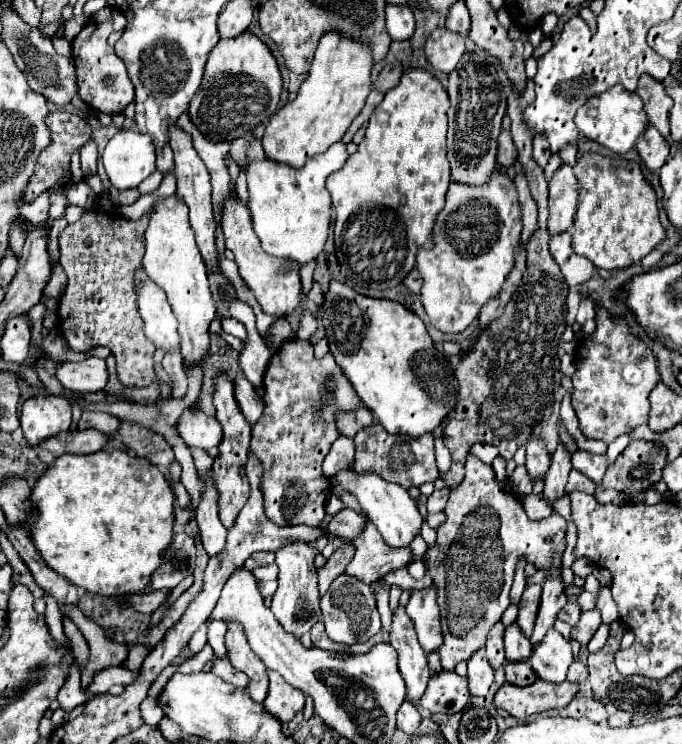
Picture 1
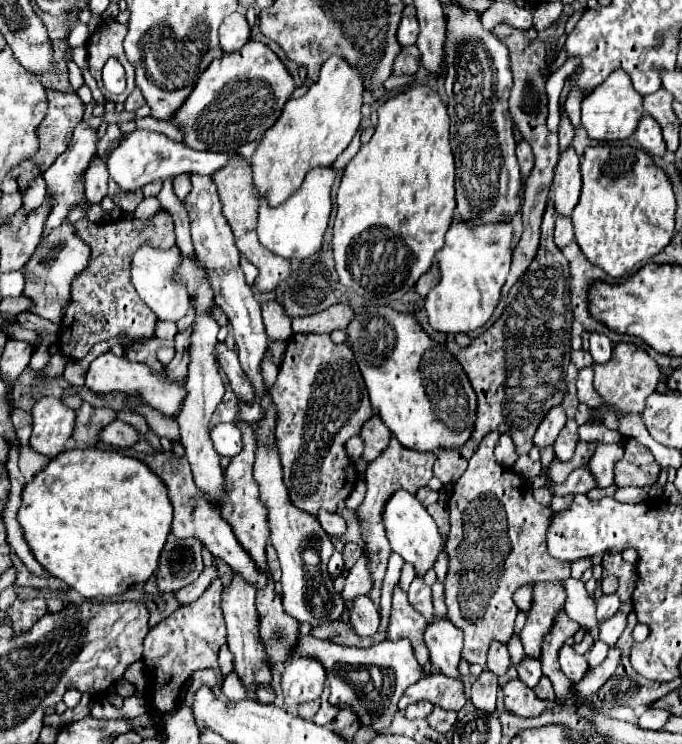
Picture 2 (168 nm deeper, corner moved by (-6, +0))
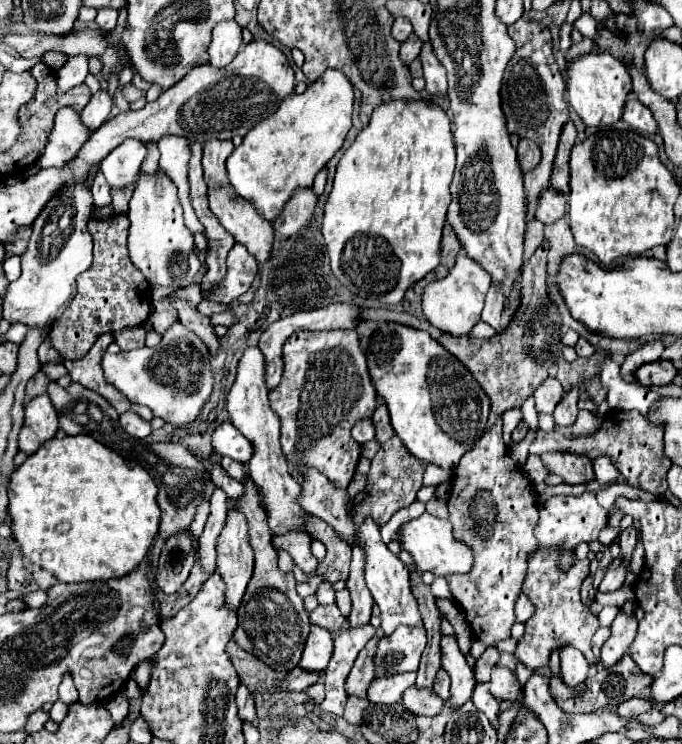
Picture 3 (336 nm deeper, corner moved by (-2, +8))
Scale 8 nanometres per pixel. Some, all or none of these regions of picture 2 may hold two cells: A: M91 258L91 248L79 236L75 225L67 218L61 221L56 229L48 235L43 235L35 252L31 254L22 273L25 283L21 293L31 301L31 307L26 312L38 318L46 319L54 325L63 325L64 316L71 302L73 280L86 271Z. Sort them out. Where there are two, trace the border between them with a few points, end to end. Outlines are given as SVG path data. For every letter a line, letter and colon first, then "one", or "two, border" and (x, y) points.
A: one

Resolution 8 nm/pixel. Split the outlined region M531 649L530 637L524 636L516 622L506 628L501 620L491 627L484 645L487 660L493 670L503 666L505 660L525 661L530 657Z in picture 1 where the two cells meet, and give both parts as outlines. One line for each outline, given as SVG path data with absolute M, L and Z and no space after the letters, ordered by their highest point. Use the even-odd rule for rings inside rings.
M499 620L491 627L487 636L487 641L484 645L487 660L489 661L493 670L498 669L504 665L506 660L505 648L504 648L504 632L505 625Z
M514 622L504 632L506 661L525 661L530 657L532 643L530 637L524 636L523 630Z

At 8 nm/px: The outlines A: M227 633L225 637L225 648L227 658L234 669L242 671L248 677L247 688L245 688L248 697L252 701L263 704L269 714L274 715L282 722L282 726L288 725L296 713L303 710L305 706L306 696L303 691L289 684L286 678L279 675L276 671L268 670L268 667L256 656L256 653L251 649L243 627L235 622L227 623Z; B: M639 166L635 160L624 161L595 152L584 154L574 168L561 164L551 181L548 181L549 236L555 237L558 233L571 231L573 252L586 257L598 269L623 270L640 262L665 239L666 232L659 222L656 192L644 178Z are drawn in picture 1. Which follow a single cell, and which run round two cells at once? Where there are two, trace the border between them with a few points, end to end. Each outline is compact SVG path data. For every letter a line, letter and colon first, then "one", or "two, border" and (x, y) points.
A: two, border (268, 670), (267, 692), (262, 703)
B: two, border (573, 168), (572, 171), (578, 184), (578, 203), (571, 230)

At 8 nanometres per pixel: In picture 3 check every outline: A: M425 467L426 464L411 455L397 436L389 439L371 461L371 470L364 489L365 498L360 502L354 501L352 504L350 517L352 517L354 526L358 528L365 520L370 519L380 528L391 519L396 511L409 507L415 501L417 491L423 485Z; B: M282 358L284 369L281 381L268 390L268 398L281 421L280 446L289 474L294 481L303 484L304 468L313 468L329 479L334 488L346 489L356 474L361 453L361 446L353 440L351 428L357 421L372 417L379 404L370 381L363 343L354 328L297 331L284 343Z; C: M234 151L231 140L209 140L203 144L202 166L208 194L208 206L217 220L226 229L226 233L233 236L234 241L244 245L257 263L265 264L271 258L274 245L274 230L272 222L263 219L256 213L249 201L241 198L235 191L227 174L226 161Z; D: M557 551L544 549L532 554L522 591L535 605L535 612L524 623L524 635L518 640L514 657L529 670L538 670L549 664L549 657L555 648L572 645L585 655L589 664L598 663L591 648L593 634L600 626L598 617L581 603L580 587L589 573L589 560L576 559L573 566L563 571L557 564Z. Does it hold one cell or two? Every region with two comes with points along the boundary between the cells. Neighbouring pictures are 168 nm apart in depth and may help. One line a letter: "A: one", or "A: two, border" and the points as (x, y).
A: one
B: one
C: one
D: one

